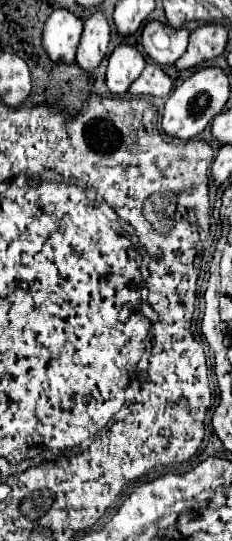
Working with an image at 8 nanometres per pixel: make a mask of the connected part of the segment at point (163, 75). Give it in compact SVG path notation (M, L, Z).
M148 63L140 73L140 77L130 85L132 95L146 93L154 97L168 97L170 89L172 89L172 77L154 63Z

